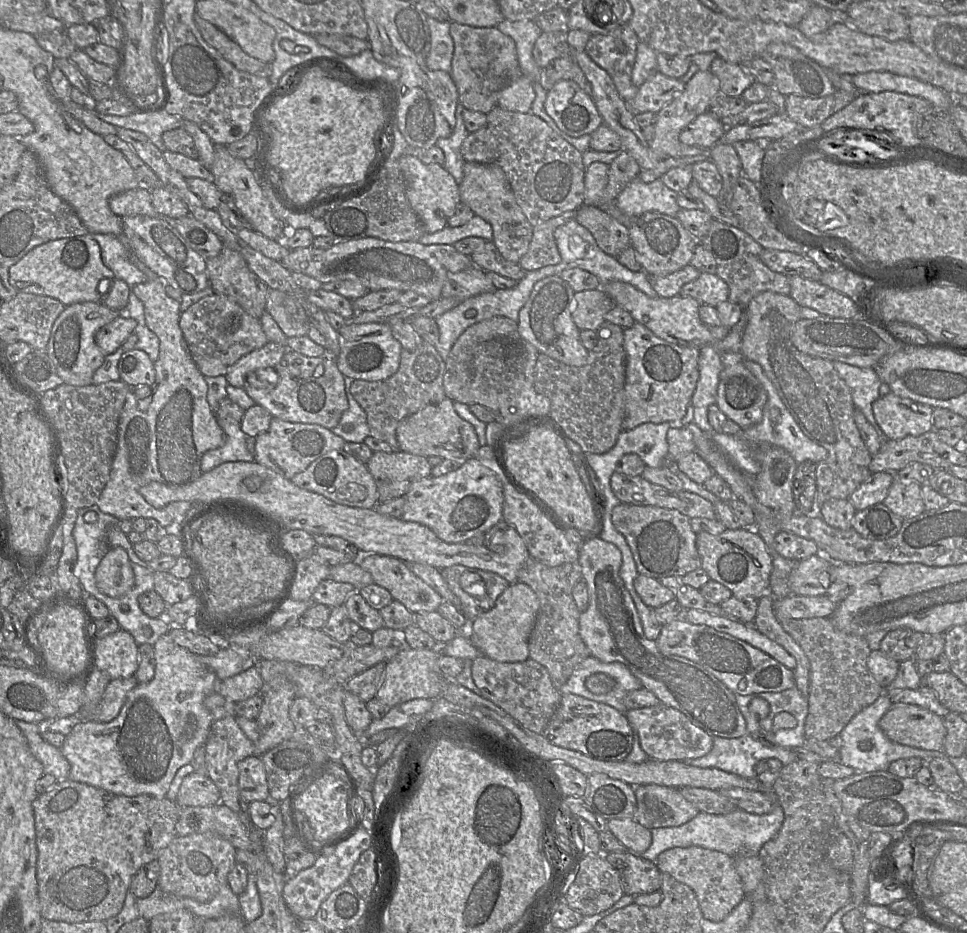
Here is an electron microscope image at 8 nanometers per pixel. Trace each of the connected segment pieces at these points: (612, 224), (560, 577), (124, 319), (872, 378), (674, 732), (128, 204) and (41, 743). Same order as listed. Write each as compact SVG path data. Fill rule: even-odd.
M583 204L575 219L590 231L598 247L612 257L631 246L627 226L598 207Z
M531 557L517 574L517 582L528 585L539 600L539 611L528 640L529 658L547 669L553 685L558 690L574 669L591 656L579 634L581 611L572 596L574 586L581 579L582 571L578 562L549 567Z
M121 314L95 333L95 343L105 356L115 352L134 333L137 321Z
M832 361L838 375L850 389L855 409L859 409L874 427L881 440L887 439L873 413L872 404L880 397L881 380L874 368L861 368L840 361Z
M659 703L652 707L628 710L626 718L639 736L640 745L649 759L659 761L690 761L709 753L713 737L694 725L682 712Z
M138 187L116 194L110 198L109 207L113 213L120 217L146 215L165 220L174 227L175 218L162 215L155 210L151 192L148 189Z
M15 720L32 753L42 763L44 773L53 775L57 781L68 779L71 766L64 757L60 748L57 748L42 737L41 726L38 723L29 723Z

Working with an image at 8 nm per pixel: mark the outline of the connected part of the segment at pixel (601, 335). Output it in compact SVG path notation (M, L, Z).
M604 321L596 333L598 343L589 351L588 361L584 366L569 366L539 353L534 387L536 392L550 400L549 415L565 434L581 447L583 453L605 454L615 446L623 431L627 356L624 348L624 328Z

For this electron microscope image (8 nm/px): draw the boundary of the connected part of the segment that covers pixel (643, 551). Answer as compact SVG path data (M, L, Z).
M619 504L611 512L611 521L631 549L639 574L656 580L664 577L682 577L701 567L696 548L696 533L690 525L690 518L677 510L655 507Z

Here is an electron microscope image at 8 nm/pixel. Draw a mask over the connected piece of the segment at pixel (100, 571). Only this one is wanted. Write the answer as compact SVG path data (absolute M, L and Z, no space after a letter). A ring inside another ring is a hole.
M110 548L95 571L98 589L111 598L120 598L135 585L135 575L127 552L121 548Z

